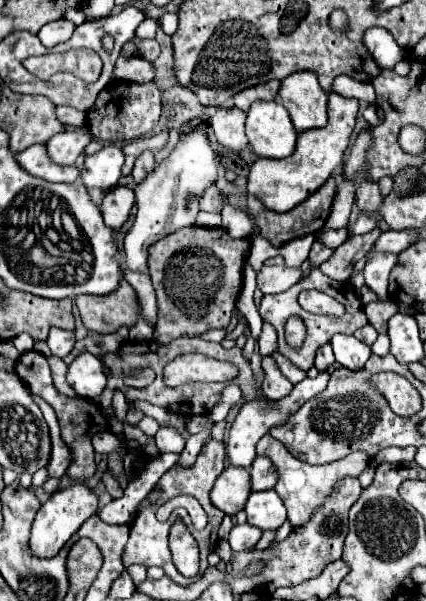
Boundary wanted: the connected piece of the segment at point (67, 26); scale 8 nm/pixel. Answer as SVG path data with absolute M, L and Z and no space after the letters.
M64 18L54 20L54 22L48 22L48 24L42 26L42 30L38 32L38 38L42 40L44 46L52 48L52 46L56 46L60 42L66 42L74 34L74 28L76 26L70 20L64 20Z

